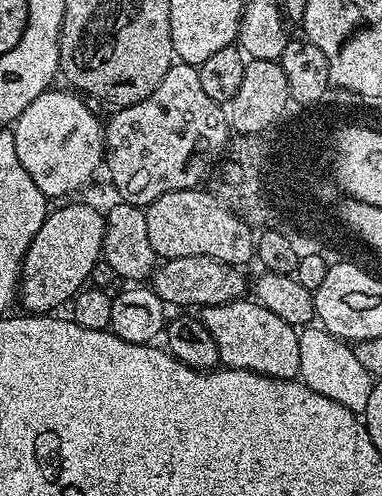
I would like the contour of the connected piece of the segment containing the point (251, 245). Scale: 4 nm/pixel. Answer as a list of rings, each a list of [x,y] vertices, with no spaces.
[[[202,189],[168,192],[151,206],[145,207],[148,240],[152,240],[152,248],[162,260],[206,256],[218,258],[228,265],[245,267],[245,262],[255,257],[255,231],[230,206],[224,204],[217,193],[209,194]]]

